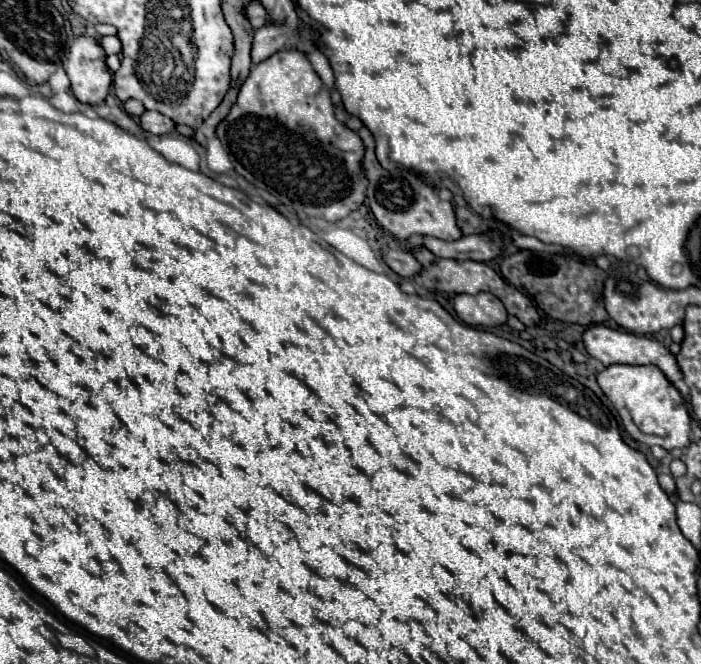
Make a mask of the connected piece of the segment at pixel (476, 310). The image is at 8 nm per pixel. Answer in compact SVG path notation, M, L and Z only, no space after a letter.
M480 292L476 296L458 294L454 298L454 310L462 322L468 326L500 326L508 320L504 304L490 292Z

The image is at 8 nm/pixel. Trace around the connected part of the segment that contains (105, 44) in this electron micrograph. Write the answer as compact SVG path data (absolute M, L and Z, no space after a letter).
M96 36L100 40L100 46L104 48L106 54L118 54L120 52L120 40L116 36Z

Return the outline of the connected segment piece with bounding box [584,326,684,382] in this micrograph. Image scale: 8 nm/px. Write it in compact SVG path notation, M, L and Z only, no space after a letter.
M592 326L590 330L584 332L584 344L590 356L594 356L596 360L600 360L604 366L610 364L656 364L670 382L682 380L684 374L680 372L680 366L676 364L676 356L662 346L658 340L650 340L646 336L636 336L630 332L622 332L622 330L612 330L608 326Z

